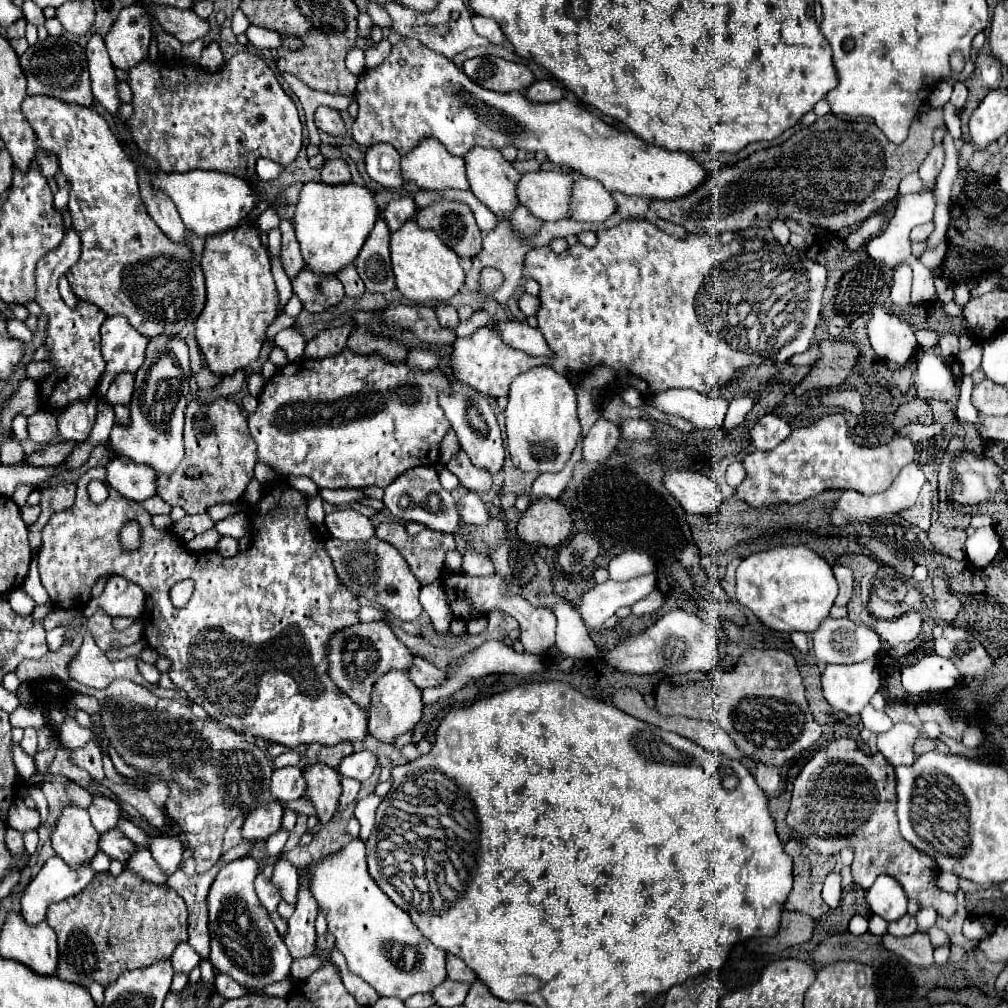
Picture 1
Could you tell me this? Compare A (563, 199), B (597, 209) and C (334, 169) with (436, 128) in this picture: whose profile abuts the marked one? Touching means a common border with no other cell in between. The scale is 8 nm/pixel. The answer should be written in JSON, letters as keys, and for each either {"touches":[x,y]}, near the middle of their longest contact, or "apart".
{"A":{"touches":[566,168]},"B":{"touches":[597,181]},"C":"apart"}

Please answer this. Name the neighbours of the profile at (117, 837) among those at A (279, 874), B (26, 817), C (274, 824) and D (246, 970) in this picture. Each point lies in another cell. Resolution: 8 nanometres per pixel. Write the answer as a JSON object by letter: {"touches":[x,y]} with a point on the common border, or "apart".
{"A":"apart","B":"apart","C":"apart","D":"apart"}

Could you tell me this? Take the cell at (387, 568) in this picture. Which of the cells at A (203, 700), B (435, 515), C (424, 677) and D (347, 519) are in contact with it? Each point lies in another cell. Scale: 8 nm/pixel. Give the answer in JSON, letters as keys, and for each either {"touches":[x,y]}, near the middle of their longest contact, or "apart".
{"A":{"touches":[335,570]},"B":"apart","C":"apart","D":{"touches":[350,541]}}

